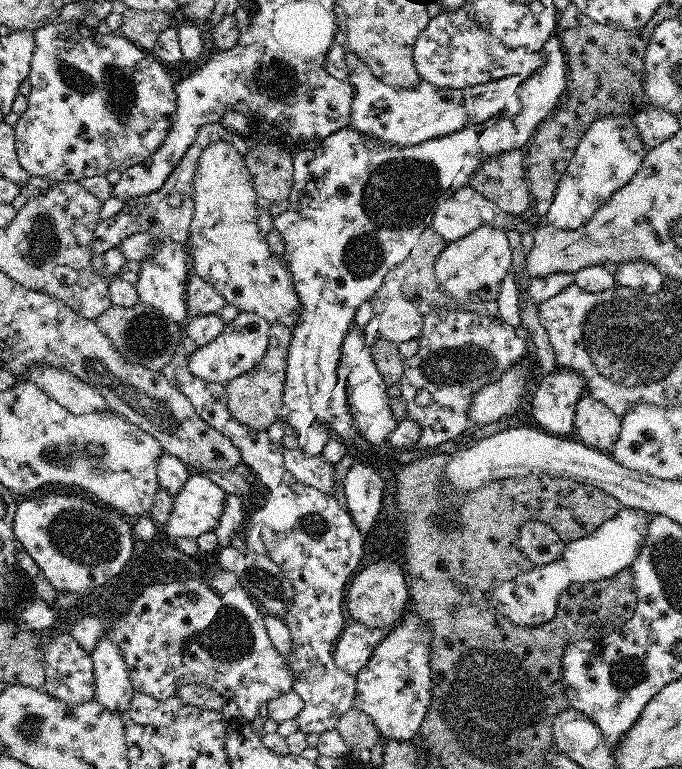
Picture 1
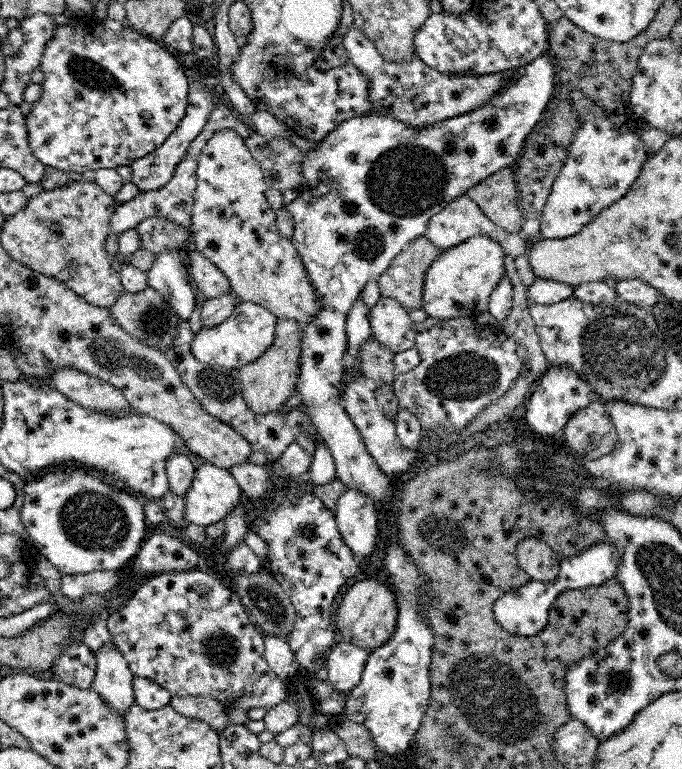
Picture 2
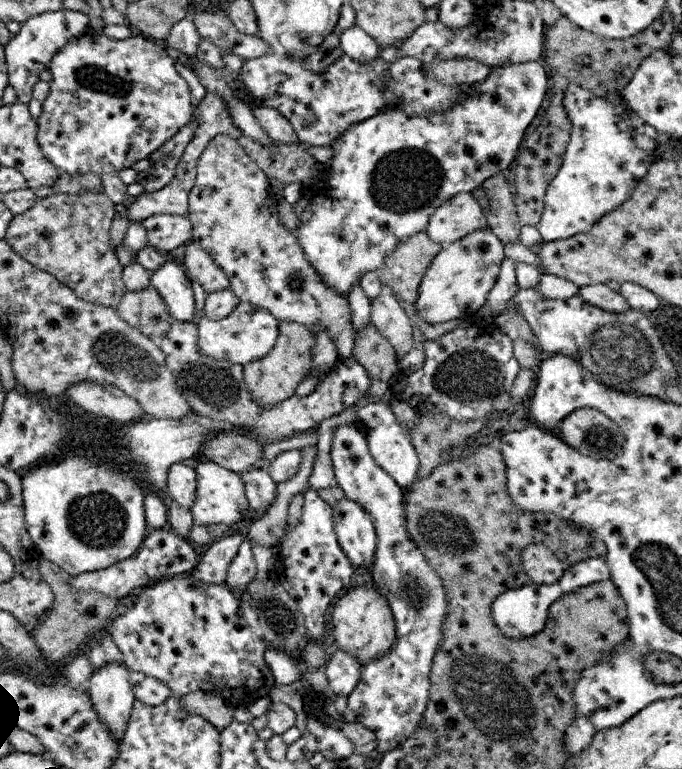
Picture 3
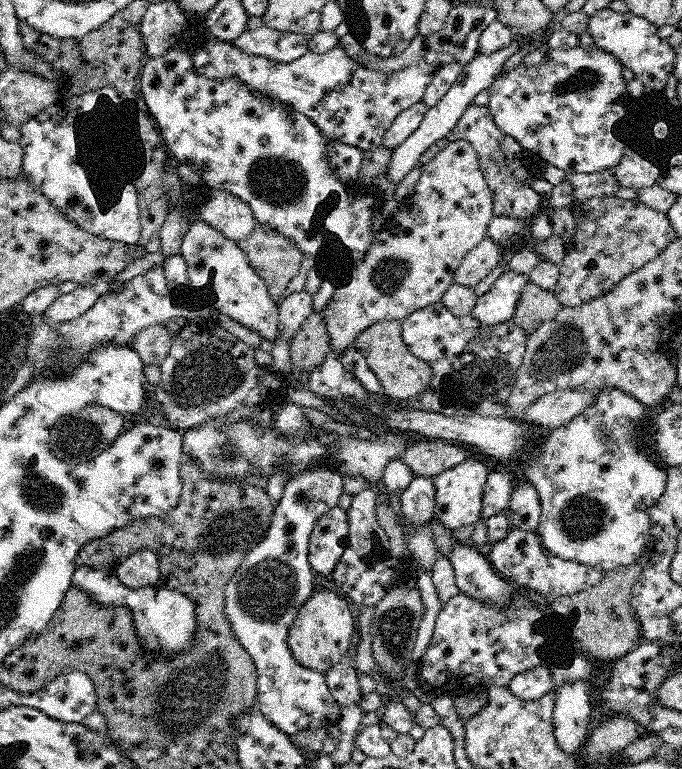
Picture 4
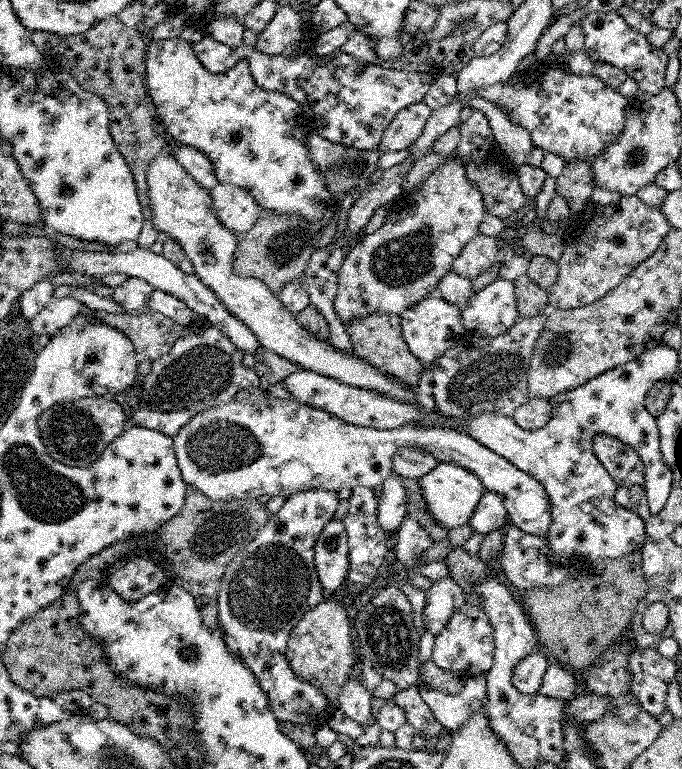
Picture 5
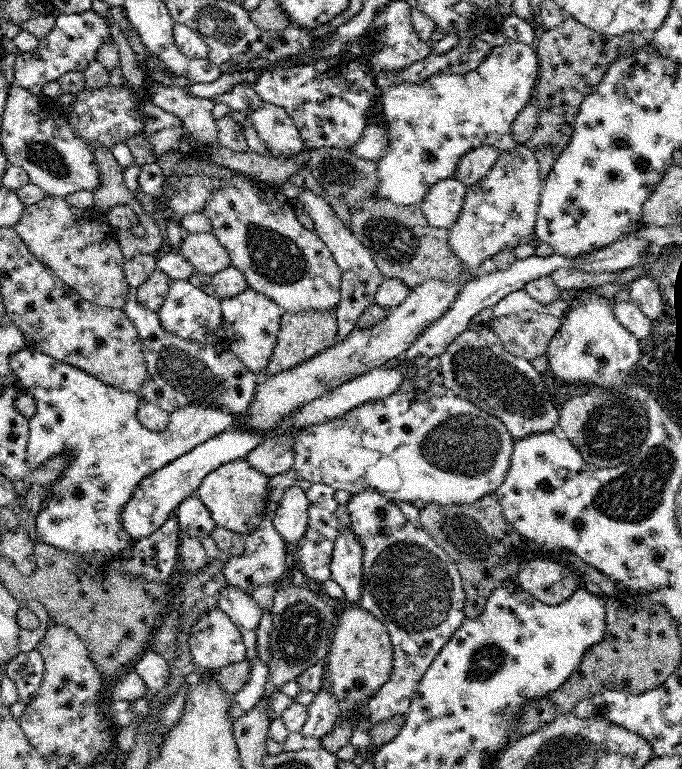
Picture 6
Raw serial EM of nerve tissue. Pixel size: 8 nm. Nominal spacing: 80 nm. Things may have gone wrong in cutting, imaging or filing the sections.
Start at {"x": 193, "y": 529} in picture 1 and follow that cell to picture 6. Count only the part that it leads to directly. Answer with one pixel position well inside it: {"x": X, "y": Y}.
{"x": 237, "y": 494}

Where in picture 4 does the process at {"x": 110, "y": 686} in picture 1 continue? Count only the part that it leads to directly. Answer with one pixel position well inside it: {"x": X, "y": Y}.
{"x": 572, "y": 708}

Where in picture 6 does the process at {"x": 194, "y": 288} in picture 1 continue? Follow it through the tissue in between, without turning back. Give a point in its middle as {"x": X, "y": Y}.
{"x": 205, "y": 252}

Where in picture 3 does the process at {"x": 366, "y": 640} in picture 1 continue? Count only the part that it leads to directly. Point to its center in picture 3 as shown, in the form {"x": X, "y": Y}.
{"x": 343, "y": 673}

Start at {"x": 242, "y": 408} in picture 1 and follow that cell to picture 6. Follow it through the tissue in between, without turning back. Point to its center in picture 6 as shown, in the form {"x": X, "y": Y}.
{"x": 302, "y": 336}

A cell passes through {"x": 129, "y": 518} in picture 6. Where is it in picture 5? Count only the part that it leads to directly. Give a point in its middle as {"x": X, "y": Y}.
{"x": 239, "y": 451}

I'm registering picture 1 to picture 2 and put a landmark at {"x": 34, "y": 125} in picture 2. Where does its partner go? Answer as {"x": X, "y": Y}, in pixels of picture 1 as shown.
{"x": 28, "y": 136}

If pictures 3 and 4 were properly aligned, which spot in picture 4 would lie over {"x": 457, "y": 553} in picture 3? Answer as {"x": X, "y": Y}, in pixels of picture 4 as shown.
{"x": 224, "y": 553}

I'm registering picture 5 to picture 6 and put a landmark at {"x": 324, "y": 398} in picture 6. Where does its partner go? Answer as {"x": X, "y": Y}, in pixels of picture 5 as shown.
{"x": 357, "y": 398}

